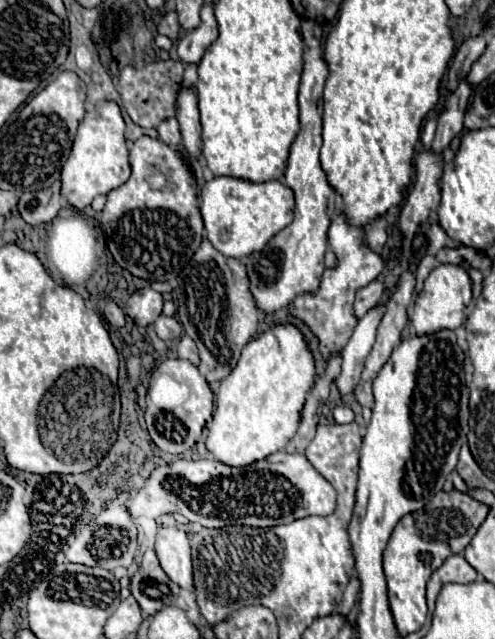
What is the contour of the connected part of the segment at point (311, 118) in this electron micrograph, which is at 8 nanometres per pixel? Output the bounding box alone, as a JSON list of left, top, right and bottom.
[243,19,337,313]

